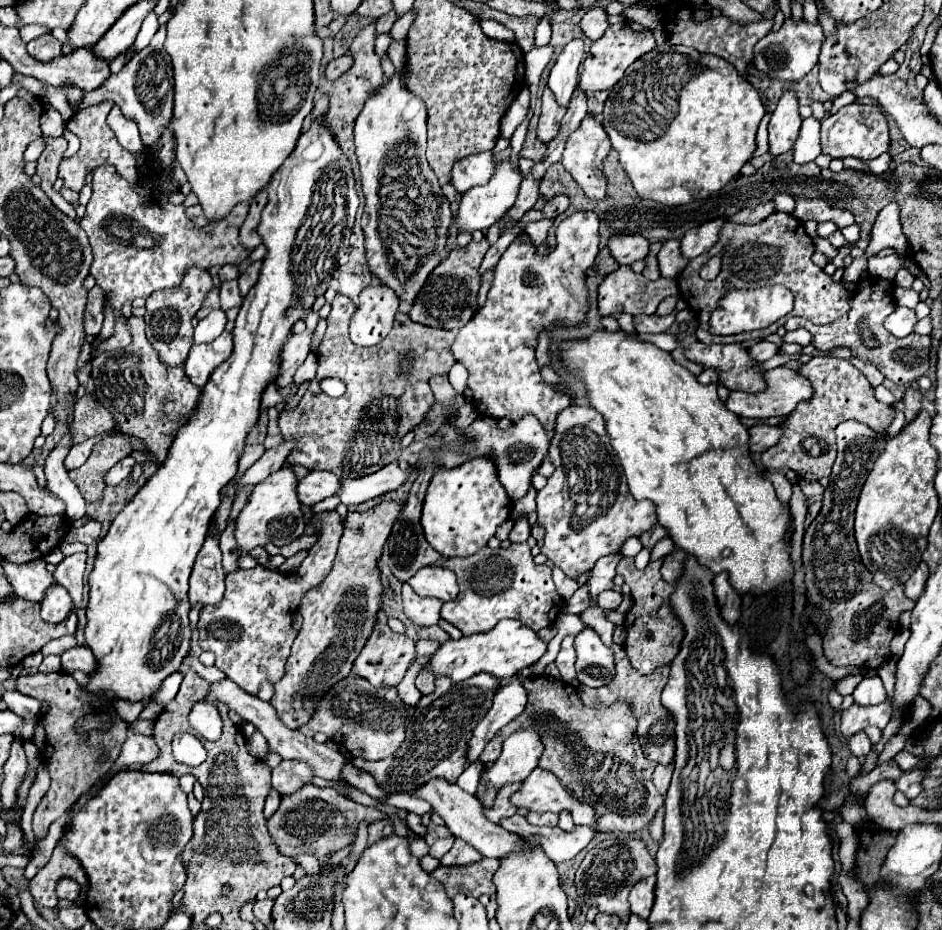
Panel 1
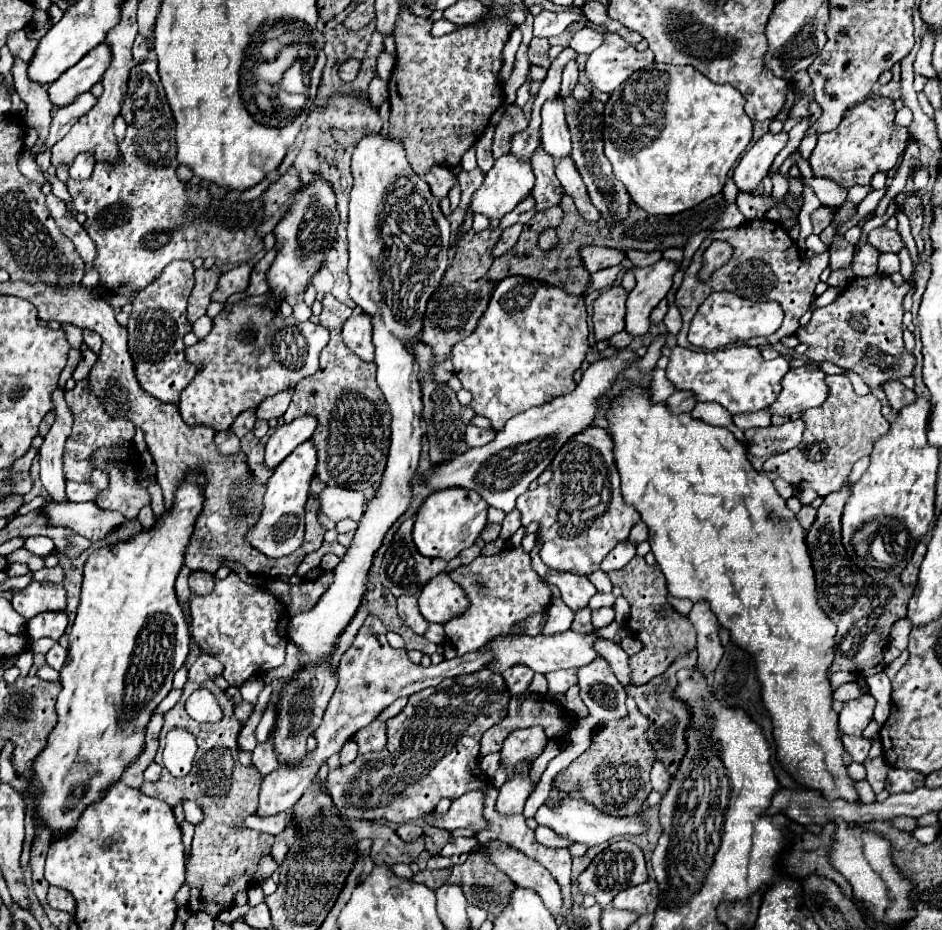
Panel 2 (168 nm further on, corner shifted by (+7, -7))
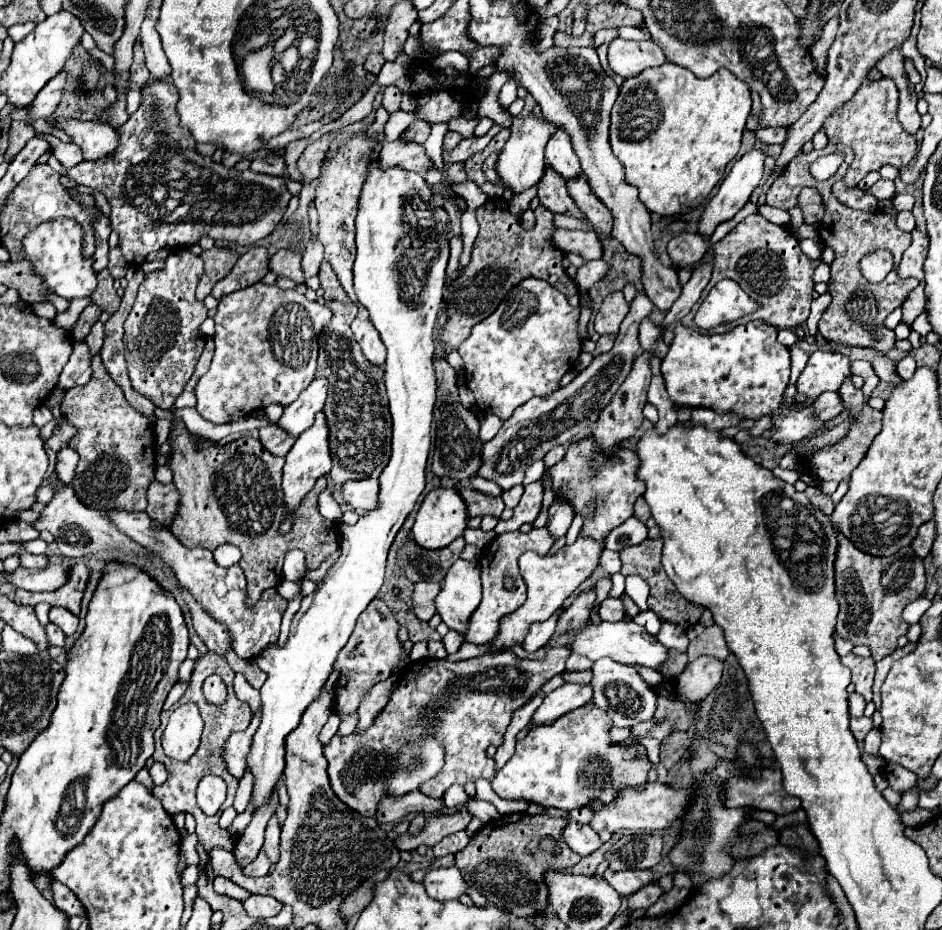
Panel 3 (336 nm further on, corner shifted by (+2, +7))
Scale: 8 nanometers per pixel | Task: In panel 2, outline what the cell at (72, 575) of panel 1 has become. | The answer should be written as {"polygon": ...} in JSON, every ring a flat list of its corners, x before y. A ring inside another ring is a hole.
{"polygon":[[54,566,54,568,42,568,38,572,34,572,34,578,36,582,54,582,54,584,62,584,66,578,66,572,62,566]]}

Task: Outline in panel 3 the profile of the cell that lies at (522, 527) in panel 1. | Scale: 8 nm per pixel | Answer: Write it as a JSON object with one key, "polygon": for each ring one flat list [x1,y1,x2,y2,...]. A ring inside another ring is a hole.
{"polygon":[[519,484,519,486,513,486,511,490,503,490,501,498,503,498,503,502,505,502,507,508,515,508,517,502,519,502,519,498,521,498,521,494,523,494,523,486]]}

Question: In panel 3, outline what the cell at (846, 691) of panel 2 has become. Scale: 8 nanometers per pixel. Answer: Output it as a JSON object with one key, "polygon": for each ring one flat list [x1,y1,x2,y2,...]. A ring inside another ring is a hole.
{"polygon":[[853,652,841,658,841,664,847,666,853,672,853,684,855,692,861,694,867,702,871,702,871,686,873,686,873,676,875,676,875,662,871,658,859,658]]}

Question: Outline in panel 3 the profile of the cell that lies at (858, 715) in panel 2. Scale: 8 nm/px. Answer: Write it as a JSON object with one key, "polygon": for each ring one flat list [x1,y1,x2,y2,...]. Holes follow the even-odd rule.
{"polygon":[[851,694,849,696,849,712,851,716,863,716,865,710,865,698,861,694]]}

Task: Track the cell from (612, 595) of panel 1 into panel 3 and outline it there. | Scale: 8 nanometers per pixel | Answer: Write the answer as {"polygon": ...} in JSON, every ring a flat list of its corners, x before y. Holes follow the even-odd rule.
{"polygon":[[607,598,601,604,599,616,601,616,601,620,607,620,607,622,619,622,619,620,625,618,625,606,623,606,623,602,619,598,617,600]]}

